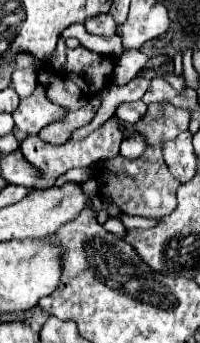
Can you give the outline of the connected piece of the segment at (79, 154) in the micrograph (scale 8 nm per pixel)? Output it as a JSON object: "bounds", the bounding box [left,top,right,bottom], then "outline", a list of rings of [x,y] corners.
{"bounds":[22,119,122,189],"outline":[[[108,119],[102,127],[98,127],[94,133],[90,133],[86,139],[80,141],[68,141],[66,145],[44,145],[40,137],[26,137],[22,141],[22,153],[24,159],[40,171],[40,179],[34,183],[34,189],[48,189],[56,183],[60,175],[64,175],[68,169],[74,167],[90,167],[98,163],[100,159],[112,159],[120,153],[120,143],[122,143],[122,133],[116,127],[116,119]]]}

